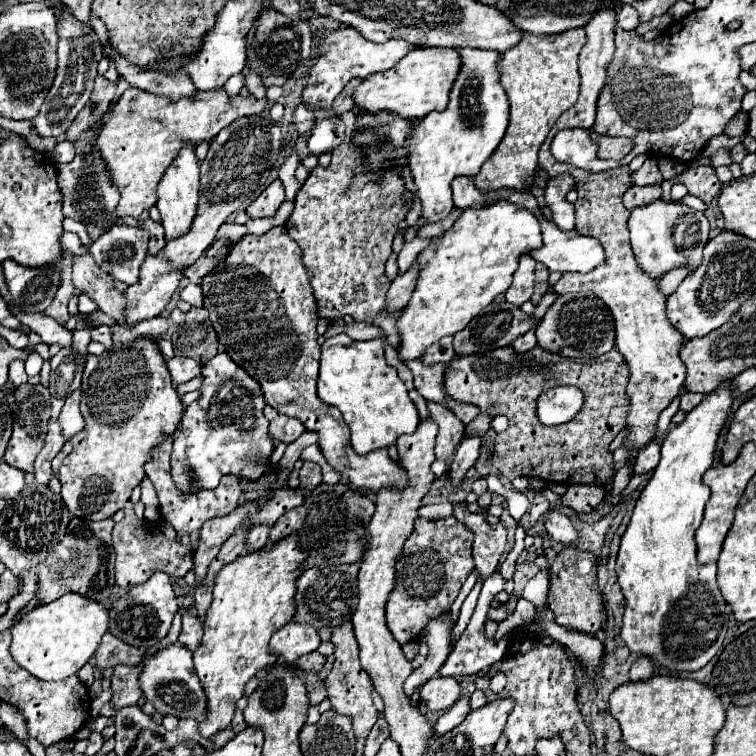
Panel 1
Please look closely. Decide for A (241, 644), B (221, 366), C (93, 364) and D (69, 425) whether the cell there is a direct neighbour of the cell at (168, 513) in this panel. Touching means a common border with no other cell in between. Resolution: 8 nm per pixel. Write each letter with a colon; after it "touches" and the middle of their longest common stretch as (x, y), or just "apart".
A: apart
B: touches (197, 490)
C: touches (153, 450)
D: apart

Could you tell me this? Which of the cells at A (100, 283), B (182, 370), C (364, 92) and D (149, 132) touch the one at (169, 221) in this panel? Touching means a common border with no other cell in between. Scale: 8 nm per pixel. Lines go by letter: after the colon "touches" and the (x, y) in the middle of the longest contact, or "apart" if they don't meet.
A: apart
B: apart
C: apart
D: touches (169, 166)

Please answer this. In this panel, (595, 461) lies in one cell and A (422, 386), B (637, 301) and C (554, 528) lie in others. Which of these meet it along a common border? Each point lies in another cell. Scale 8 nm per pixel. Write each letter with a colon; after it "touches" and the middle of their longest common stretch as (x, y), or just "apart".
A: touches (443, 382)
B: touches (627, 384)
C: apart

